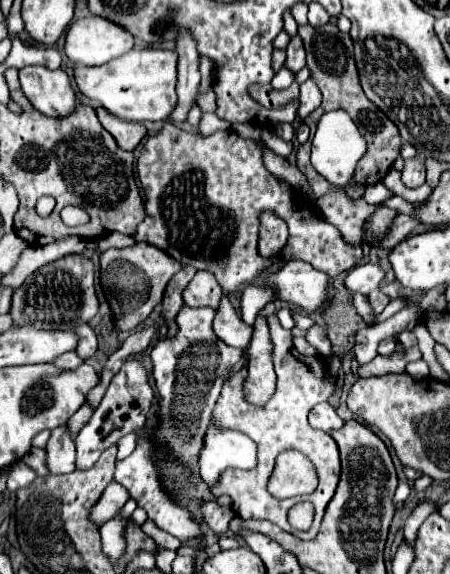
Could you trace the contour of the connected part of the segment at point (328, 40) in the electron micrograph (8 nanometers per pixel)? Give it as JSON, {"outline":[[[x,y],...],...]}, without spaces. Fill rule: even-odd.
{"outline":[[[327,23],[323,27],[299,25],[297,35],[301,35],[305,51],[307,51],[307,67],[311,69],[311,77],[315,79],[315,83],[319,85],[319,89],[323,93],[321,107],[315,109],[305,119],[305,123],[311,127],[311,133],[313,133],[315,125],[323,113],[333,111],[333,109],[345,109],[349,113],[349,117],[353,119],[353,123],[359,127],[361,135],[367,139],[367,147],[369,147],[369,151],[361,157],[357,169],[355,169],[355,181],[359,185],[379,183],[387,175],[387,171],[391,169],[395,159],[399,157],[401,137],[399,137],[399,129],[395,127],[395,123],[377,105],[367,101],[367,97],[359,85],[359,75],[357,75],[355,57],[353,57],[353,41],[351,41],[349,33],[341,33],[337,29],[337,25]]]}

